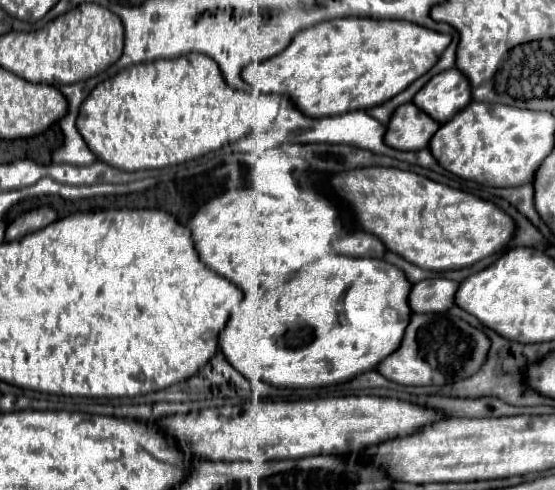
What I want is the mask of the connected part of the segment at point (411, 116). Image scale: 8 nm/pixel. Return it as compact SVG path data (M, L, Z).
M403 104L391 114L385 132L385 144L395 150L423 150L437 128L439 124L415 104Z

